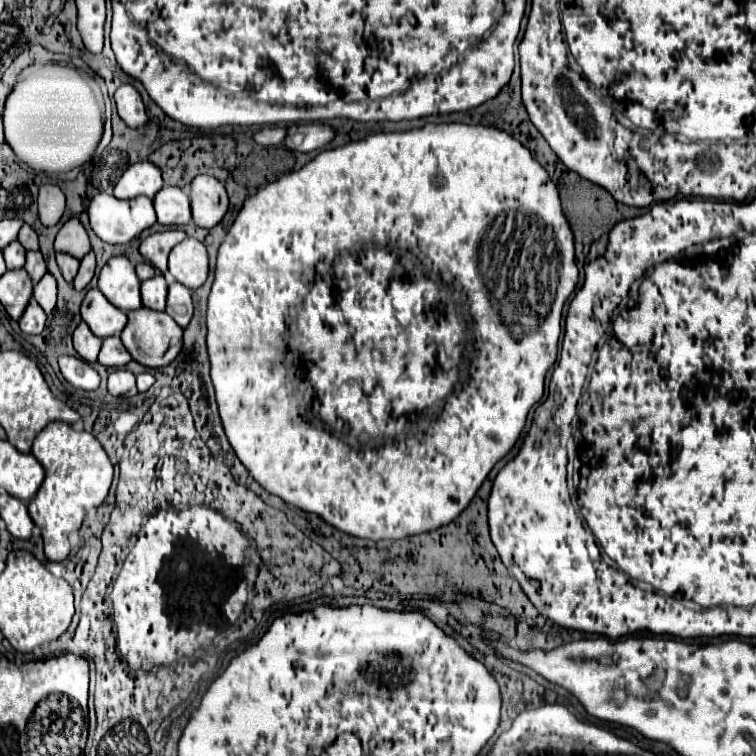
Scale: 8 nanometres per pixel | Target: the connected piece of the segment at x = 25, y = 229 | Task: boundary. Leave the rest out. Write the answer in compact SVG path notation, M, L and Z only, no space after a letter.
M24 224L24 226L20 228L18 242L20 242L26 250L38 250L38 236L36 236L36 232L34 232L28 224Z

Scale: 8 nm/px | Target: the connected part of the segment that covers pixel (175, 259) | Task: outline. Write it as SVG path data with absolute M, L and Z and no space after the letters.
M186 238L174 246L168 258L168 272L186 288L200 288L208 278L208 254L204 244Z

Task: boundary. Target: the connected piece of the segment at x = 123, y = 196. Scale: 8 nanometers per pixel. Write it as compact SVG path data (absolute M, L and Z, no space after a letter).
M136 162L132 164L122 178L118 180L118 184L114 186L114 196L120 200L130 200L136 196L148 196L154 198L154 194L162 188L162 176L160 170L148 162Z

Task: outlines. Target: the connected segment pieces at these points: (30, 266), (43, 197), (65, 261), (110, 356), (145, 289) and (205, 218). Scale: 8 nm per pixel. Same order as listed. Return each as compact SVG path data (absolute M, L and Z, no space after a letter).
M28 252L26 254L26 266L24 268L30 274L30 278L32 278L34 284L46 274L46 262L44 262L44 258L42 258L40 252Z
M46 184L38 194L38 214L44 226L54 226L64 214L64 194L58 186Z
M56 254L56 262L58 262L60 270L62 270L64 280L66 282L72 282L74 276L76 276L76 272L78 272L80 262L74 256L70 256L70 254Z
M110 336L102 342L102 350L98 354L98 362L102 366L108 368L122 368L124 364L128 364L132 360L132 356L128 354L128 350L124 348L124 344L120 342L118 336Z
M156 274L142 282L142 306L150 310L164 310L166 306L166 278Z
M196 176L190 182L192 222L200 228L216 226L228 210L224 184L212 176Z

